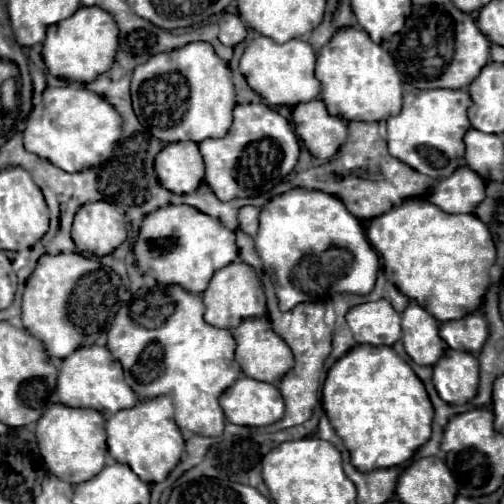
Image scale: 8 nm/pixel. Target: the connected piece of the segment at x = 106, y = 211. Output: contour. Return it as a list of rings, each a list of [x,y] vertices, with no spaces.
[[[99,200],[79,208],[73,222],[73,242],[77,252],[107,256],[127,240],[125,214],[115,204]]]

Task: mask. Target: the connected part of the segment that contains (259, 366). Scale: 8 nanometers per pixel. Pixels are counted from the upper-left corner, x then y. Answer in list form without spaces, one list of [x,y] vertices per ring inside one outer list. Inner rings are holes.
[[[267,318],[243,320],[243,324],[239,324],[239,328],[235,328],[235,330],[231,330],[231,334],[237,342],[235,360],[239,362],[245,376],[251,376],[255,380],[267,380],[273,384],[273,382],[279,382],[287,370],[291,370],[291,364],[293,364],[291,348],[287,348],[287,344],[283,344],[283,340],[273,332],[271,322]]]

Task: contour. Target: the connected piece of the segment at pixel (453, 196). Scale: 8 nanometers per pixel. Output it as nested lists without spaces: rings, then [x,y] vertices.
[[[461,166],[449,178],[437,180],[433,190],[427,194],[427,200],[439,206],[443,212],[461,214],[473,212],[475,204],[483,200],[483,192],[485,192],[483,178],[471,172],[471,168]]]

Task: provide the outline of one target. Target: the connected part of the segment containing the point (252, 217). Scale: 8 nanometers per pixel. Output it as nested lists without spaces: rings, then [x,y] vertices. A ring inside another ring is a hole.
[[[243,206],[239,210],[239,228],[245,234],[255,236],[257,234],[257,226],[259,226],[259,208],[255,208],[255,206]]]

